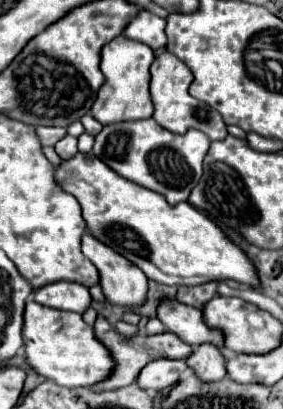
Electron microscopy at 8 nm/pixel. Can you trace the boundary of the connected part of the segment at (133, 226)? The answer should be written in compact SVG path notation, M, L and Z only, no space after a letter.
M76 153L64 161L56 171L56 179L66 193L78 199L88 231L138 265L148 279L164 285L202 285L232 279L254 289L258 287L258 271L254 271L250 257L188 201L168 205L166 197L118 177L118 173L90 153Z

